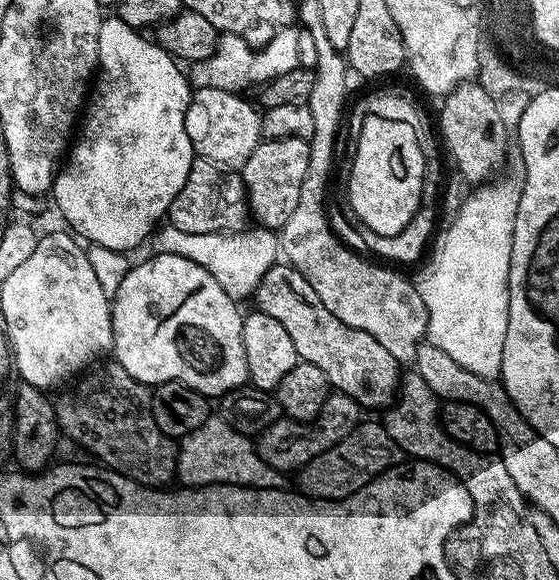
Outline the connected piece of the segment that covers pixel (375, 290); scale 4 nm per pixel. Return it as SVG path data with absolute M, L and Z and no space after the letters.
M321 35L316 36L313 71L314 86L308 102L312 111L308 175L304 175L304 187L300 187L296 211L292 211L288 223L284 223L280 231L281 256L293 269L300 271L308 283L312 283L312 291L320 295L320 303L324 303L340 323L348 323L348 327L356 327L356 331L368 331L368 335L372 335L372 339L376 339L376 343L385 347L398 362L413 362L419 345L427 340L428 327L428 311L424 299L420 299L417 284L393 273L385 264L375 263L342 244L330 230L330 220L326 217L336 131L348 108L346 88L350 81L346 78L348 62L343 50L332 47L332 42Z

